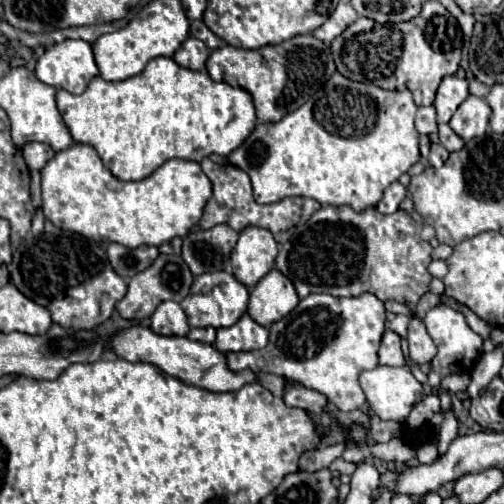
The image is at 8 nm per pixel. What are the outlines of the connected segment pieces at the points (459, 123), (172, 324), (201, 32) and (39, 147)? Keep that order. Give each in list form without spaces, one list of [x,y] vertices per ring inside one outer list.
[[[469,95],[459,109],[455,111],[455,115],[451,117],[449,125],[451,129],[465,141],[473,139],[473,137],[483,137],[487,133],[489,127],[489,103],[483,97],[475,97]]]
[[[163,301],[151,317],[151,329],[157,335],[187,335],[189,325],[185,311],[175,301]]]
[[[191,21],[191,35],[201,39],[209,49],[217,49],[221,45],[221,39],[203,21]]]
[[[29,143],[21,151],[23,151],[23,159],[29,169],[41,169],[53,155],[51,147],[45,143]]]

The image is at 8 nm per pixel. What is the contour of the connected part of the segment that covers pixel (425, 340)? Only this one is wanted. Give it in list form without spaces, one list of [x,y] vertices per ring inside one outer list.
[[[417,317],[409,323],[407,343],[409,343],[409,359],[417,365],[431,363],[433,357],[437,355],[437,345],[433,343],[433,339],[429,337],[425,325]]]

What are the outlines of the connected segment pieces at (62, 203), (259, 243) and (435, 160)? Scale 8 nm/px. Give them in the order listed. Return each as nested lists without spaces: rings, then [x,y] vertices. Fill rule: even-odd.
[[[73,143],[71,147],[57,151],[53,159],[41,169],[43,189],[43,213],[59,229],[75,231],[97,243],[119,243],[125,247],[155,245],[159,247],[173,237],[185,237],[187,231],[197,225],[203,215],[203,207],[211,197],[211,181],[201,171],[199,163],[185,159],[169,159],[155,173],[143,181],[121,181],[117,179],[99,159],[97,151],[85,143]]]
[[[245,227],[231,253],[233,275],[249,289],[273,269],[277,257],[277,243],[271,231],[263,227]]]
[[[437,143],[431,145],[429,163],[431,163],[433,167],[441,167],[441,165],[447,161],[447,157],[449,157],[449,151],[447,151],[443,145],[437,145]]]

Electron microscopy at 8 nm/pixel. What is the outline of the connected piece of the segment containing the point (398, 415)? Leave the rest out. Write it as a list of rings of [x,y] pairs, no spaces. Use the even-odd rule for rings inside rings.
[[[375,367],[359,375],[359,383],[365,391],[369,407],[381,419],[405,421],[411,407],[423,399],[423,385],[405,367]]]

